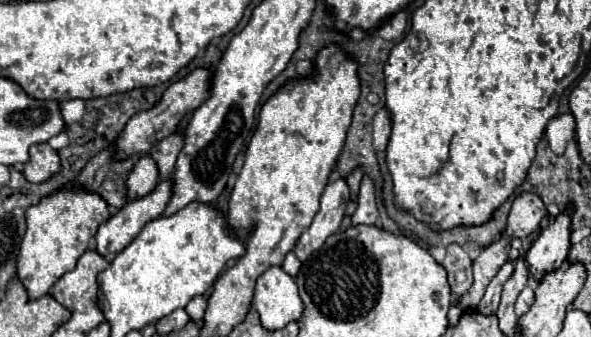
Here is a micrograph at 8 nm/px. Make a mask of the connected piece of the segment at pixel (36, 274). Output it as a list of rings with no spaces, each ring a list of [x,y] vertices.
[[[62,188],[26,210],[26,234],[16,258],[16,278],[24,284],[30,300],[48,294],[52,284],[76,266],[78,258],[88,250],[98,226],[108,218],[108,204],[98,194],[90,194],[82,188]]]

